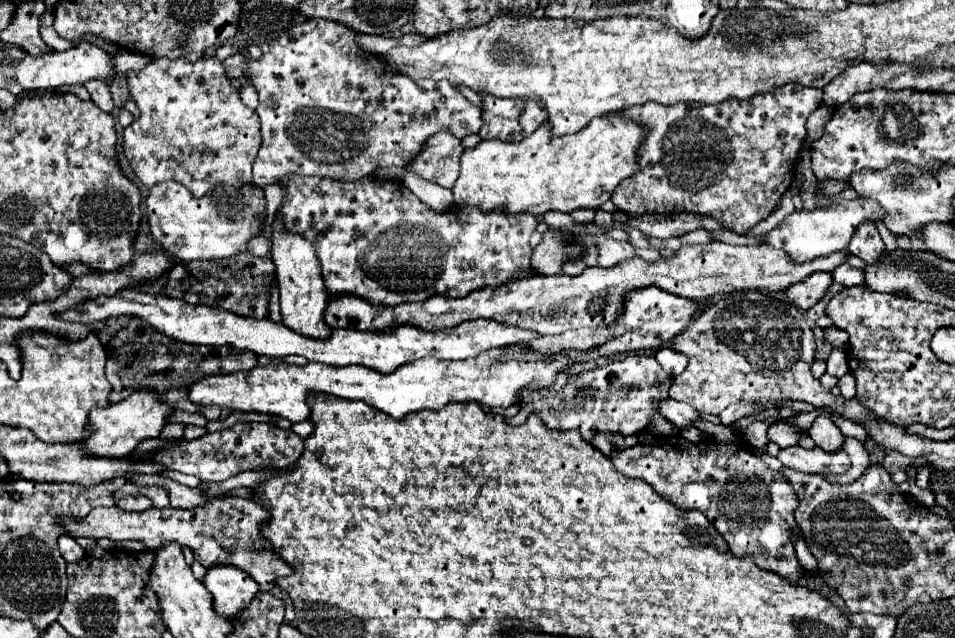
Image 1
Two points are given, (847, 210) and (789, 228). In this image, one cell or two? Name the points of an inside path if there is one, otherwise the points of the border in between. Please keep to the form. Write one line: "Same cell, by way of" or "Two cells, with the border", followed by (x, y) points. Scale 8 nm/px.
Same cell, by way of (821, 230)

